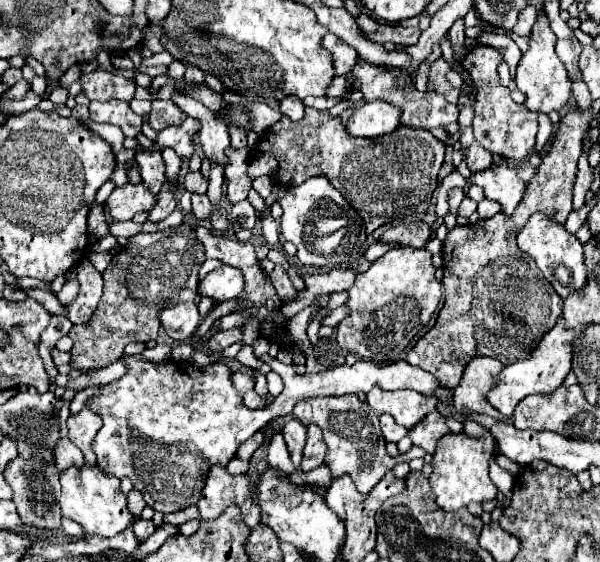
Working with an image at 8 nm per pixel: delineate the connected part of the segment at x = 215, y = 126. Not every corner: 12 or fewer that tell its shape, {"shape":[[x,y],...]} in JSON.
{"shape":[[172,98],[188,116],[202,122],[198,132],[204,154],[228,164],[230,134],[204,104]]}

